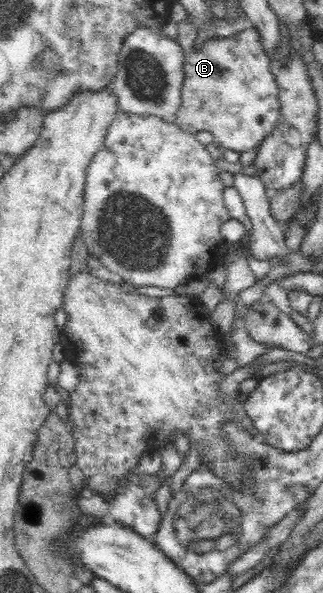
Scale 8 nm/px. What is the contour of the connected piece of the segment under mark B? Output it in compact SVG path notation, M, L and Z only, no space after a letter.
M192 19L178 21L176 43L184 55L180 105L174 121L192 133L209 131L216 143L226 149L246 153L264 139L278 119L278 88L268 68L268 51L257 27L246 28L229 37L210 37L200 41L200 28Z

